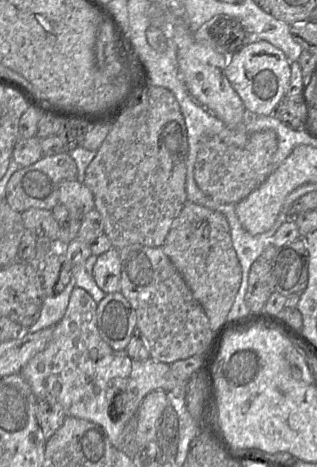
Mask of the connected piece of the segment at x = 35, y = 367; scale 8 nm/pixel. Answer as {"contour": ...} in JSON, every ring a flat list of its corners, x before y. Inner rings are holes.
{"contour":[[74,287,63,318,54,326,53,336,47,347,31,358,19,374,31,387,36,398,54,398,63,407,67,416,86,419,100,425,107,433,112,445,121,450,121,434,127,423,137,413,147,394,157,389,169,393,170,405,177,412,185,407,186,384,171,372,170,364,148,358,144,361,132,359,125,350,112,349,101,337,96,318,96,301,81,287]]}

